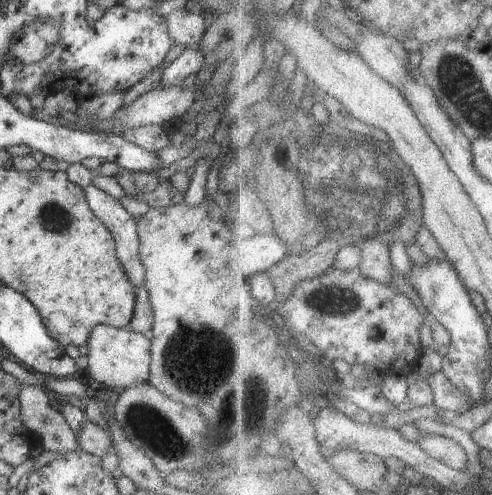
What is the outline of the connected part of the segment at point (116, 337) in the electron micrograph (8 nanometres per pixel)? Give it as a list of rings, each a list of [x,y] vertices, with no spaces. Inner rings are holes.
[[[98,325],[88,336],[88,371],[90,377],[94,378],[98,382],[108,386],[120,386],[120,388],[130,388],[133,384],[140,384],[148,381],[150,374],[150,337],[144,336],[144,334],[138,334],[128,328],[116,328],[110,325]]]

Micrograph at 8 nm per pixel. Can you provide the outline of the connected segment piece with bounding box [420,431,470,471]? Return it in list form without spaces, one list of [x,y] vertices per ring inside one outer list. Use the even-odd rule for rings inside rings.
[[[420,431],[422,436],[421,445],[434,458],[452,466],[456,470],[468,471],[468,452],[462,444],[446,436],[430,434],[427,431]]]

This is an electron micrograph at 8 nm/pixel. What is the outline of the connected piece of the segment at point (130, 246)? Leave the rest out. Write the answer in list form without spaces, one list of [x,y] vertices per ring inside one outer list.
[[[92,183],[83,188],[85,200],[92,212],[104,223],[112,233],[116,244],[116,258],[120,260],[134,292],[144,285],[146,270],[140,262],[138,250],[140,240],[136,230],[136,218],[132,216],[119,200],[108,196]]]

